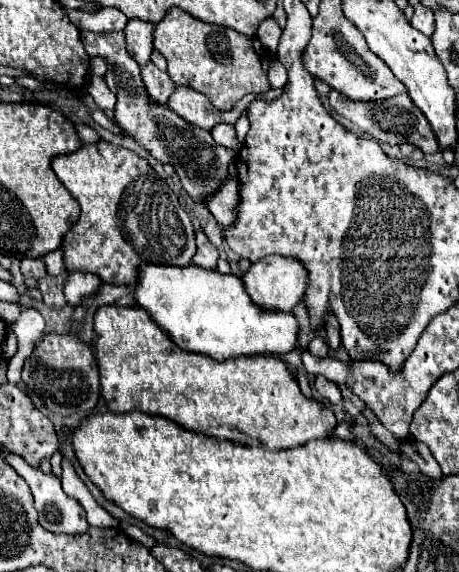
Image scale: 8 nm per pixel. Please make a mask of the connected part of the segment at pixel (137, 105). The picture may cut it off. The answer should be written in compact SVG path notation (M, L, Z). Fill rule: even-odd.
M82 32L82 42L88 56L106 58L108 72L104 80L108 88L116 94L114 122L122 130L122 134L130 136L140 146L144 146L144 150L158 162L174 166L182 188L192 200L206 202L210 196L214 196L220 190L220 186L230 178L228 164L234 158L234 154L218 144L208 144L214 142L208 130L192 126L190 122L180 118L174 110L170 110L166 104L154 104L154 100L150 98L150 94L142 84L138 62L126 50L124 32L102 32L102 34Z

